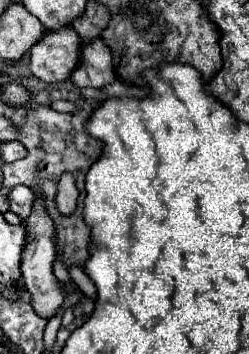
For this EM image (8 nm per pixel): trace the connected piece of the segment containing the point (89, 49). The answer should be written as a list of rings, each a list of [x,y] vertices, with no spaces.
[[[101,37],[81,45],[81,61],[77,69],[71,73],[73,85],[79,89],[99,89],[113,83],[113,79],[113,57],[109,53],[109,47],[101,41]]]

